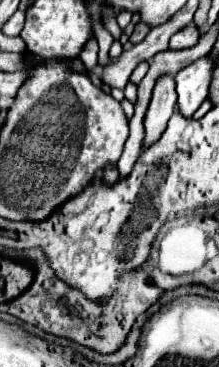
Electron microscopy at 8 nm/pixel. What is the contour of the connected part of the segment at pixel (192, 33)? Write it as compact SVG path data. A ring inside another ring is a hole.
M191 22L183 30L179 30L175 36L171 36L169 48L191 48L191 44L195 44L197 38L199 38L199 28Z

